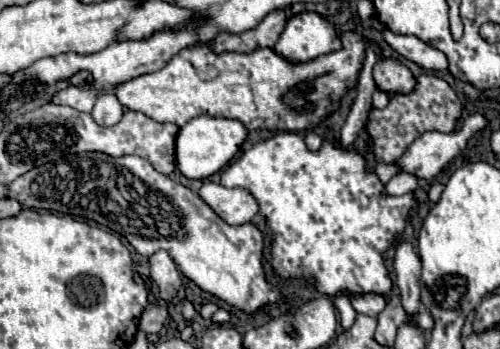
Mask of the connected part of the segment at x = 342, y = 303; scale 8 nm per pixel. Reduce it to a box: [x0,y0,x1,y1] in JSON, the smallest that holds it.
[334,296,356,330]

